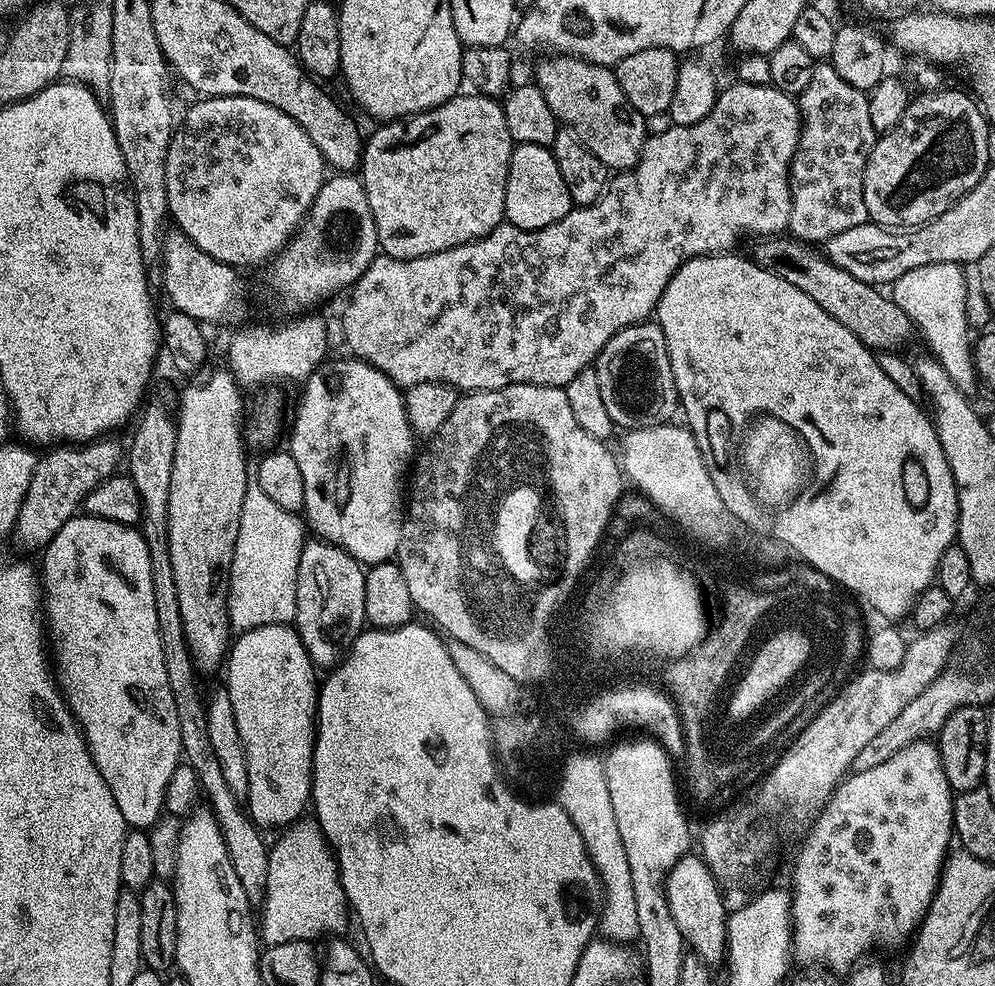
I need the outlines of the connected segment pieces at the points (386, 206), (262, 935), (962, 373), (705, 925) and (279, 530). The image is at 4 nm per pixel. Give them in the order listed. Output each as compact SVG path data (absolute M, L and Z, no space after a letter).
M457 94L445 104L431 108L428 112L417 112L415 116L406 116L398 120L390 120L379 125L380 128L372 137L367 138L362 148L362 183L364 195L368 198L368 205L372 211L371 227L376 227L376 240L380 243L379 251L385 256L392 256L396 260L413 260L430 254L438 254L442 250L457 248L469 244L472 240L490 234L504 220L504 203L506 202L506 182L508 181L508 167L512 157L514 141L510 130L506 126L504 109L491 96L471 94L464 96Z
M319 831L288 836L280 849L268 853L268 884L264 888L264 903L258 912L258 936L265 945L308 940L314 932L340 934L350 920L350 905L340 884L336 857L324 856L320 849Z
M933 261L922 267L915 267L907 271L902 278L895 281L891 289L891 297L901 308L903 315L910 318L921 330L927 344L930 346L931 355L943 366L950 382L958 386L958 390L965 396L975 397L978 381L974 375L975 368L972 360L971 337L968 338L968 316L966 314L966 280L963 267L954 263Z
M689 854L668 869L662 885L664 897L670 906L670 918L682 934L685 945L705 964L715 966L725 959L727 922L729 913L724 910L719 885L699 855Z
M249 483L242 506L242 518L238 526L238 542L232 559L232 571L228 585L228 623L237 633L267 624L291 625L296 618L296 579L300 555L306 543L306 524L299 515L282 510L262 491L262 486Z

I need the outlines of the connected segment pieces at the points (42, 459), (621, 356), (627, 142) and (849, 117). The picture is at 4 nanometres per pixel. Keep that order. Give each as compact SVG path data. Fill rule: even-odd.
M97 438L87 442L60 442L55 446L49 447L45 456L41 455L36 462L36 469L30 478L30 486L26 498L20 507L20 513L16 519L14 529L15 539L20 539L20 544L24 548L43 549L66 526L66 522L81 511L85 497L102 483L103 480L113 475L117 471L119 464L122 464L122 444L116 438Z
M641 322L618 330L606 342L594 361L598 374L598 390L602 390L602 403L610 414L613 425L633 428L649 428L655 424L667 424L678 412L676 383L666 350L666 338L659 324Z
M579 58L557 60L560 60L557 64L548 64L545 68L538 69L534 77L536 87L542 90L557 121L571 128L572 133L592 151L594 158L598 158L598 162L602 162L609 170L622 173L635 168L644 153L644 145L648 143L650 129L644 125L647 123L643 114L630 106L622 86L616 81L615 71L602 64L585 64Z
M820 62L812 69L812 78L804 91L799 93L800 119L802 129L800 147L792 160L790 179L792 182L792 210L787 231L797 240L804 240L813 246L823 245L834 234L842 234L854 226L869 223L864 197L864 171L876 145L878 134L874 122L870 122L870 106L865 92L850 86L830 62Z

